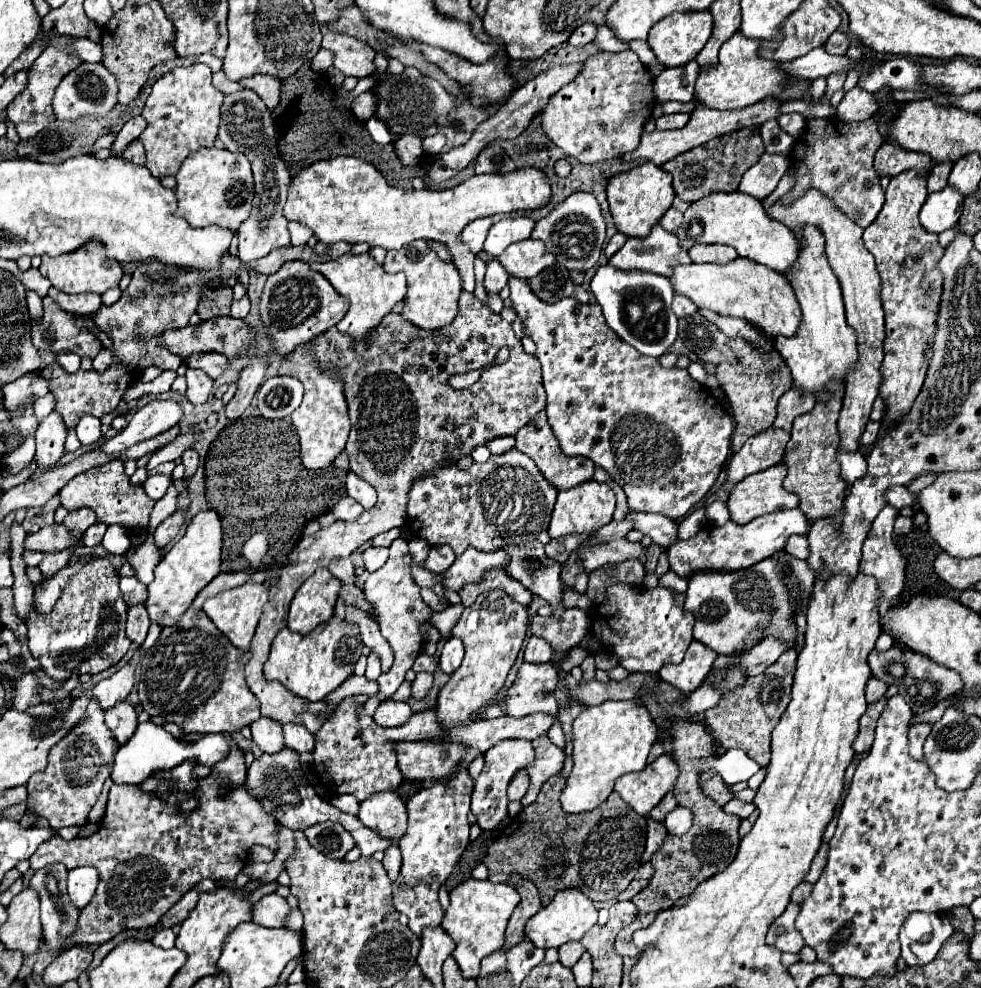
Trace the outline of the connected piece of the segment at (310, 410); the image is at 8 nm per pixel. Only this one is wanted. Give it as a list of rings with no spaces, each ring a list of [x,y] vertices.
[[[299,345],[289,357],[283,357],[283,365],[279,375],[299,377],[305,385],[305,397],[301,407],[295,411],[293,421],[297,425],[297,433],[301,439],[301,461],[307,469],[325,469],[335,457],[345,449],[349,435],[349,417],[347,417],[347,401],[343,397],[343,385],[329,369],[323,369],[311,361],[311,353],[307,353],[307,345]]]

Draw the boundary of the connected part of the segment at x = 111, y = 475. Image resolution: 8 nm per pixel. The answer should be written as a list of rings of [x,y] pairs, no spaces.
[[[111,461],[107,465],[95,467],[87,473],[81,473],[79,477],[71,479],[61,491],[61,505],[69,511],[75,511],[79,507],[89,507],[95,509],[97,519],[103,521],[105,525],[127,525],[127,529],[137,529],[137,527],[147,527],[149,523],[149,513],[153,509],[153,499],[143,491],[143,487],[131,485],[129,477],[123,471],[121,461]]]

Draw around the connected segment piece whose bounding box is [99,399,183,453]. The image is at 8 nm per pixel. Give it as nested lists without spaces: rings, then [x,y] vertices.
[[[177,399],[151,401],[133,415],[129,425],[119,435],[105,441],[105,445],[99,447],[99,451],[121,453],[139,441],[151,439],[151,437],[171,429],[173,425],[179,423],[181,417],[183,417],[183,409]]]

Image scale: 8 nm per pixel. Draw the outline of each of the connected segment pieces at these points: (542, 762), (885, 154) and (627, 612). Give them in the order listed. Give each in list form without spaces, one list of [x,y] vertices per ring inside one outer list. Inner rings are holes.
[[[539,737],[539,741],[533,741],[533,745],[535,745],[535,765],[531,765],[531,769],[527,769],[529,777],[531,777],[531,785],[529,785],[527,795],[521,799],[523,807],[531,805],[537,799],[541,785],[549,777],[557,775],[565,763],[565,751],[555,747],[549,741],[549,737]]]
[[[883,141],[883,145],[879,147],[879,151],[875,155],[875,169],[881,177],[883,175],[895,177],[899,171],[907,171],[907,169],[915,169],[919,173],[929,173],[931,165],[933,165],[931,157],[907,151],[903,147],[899,147],[895,141]]]
[[[611,585],[605,591],[605,601],[599,605],[593,605],[589,609],[591,615],[591,629],[589,633],[593,639],[611,655],[617,657],[619,665],[625,667],[629,673],[645,671],[645,673],[657,673],[663,665],[669,663],[681,663],[685,657],[685,651],[689,643],[693,641],[693,613],[683,609],[685,593],[675,593],[667,587],[653,587],[653,589],[643,589],[639,585]]]

